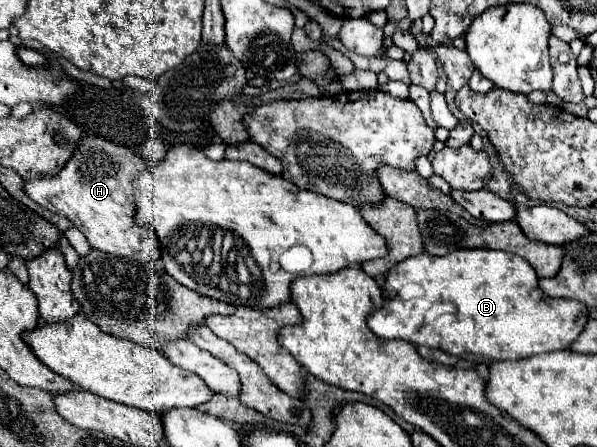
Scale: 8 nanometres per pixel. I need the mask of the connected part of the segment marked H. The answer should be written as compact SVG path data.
M86 137L56 177L32 179L24 185L24 191L48 211L70 219L94 249L150 263L160 259L160 243L154 231L144 229L134 221L134 183L146 169L146 161L130 149L114 145L102 137Z

